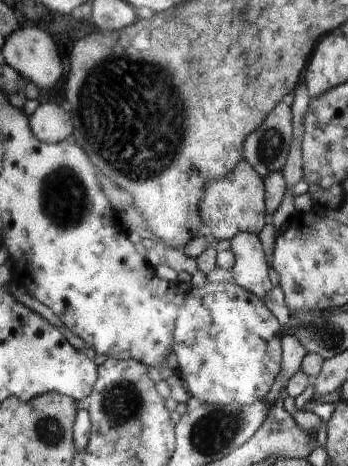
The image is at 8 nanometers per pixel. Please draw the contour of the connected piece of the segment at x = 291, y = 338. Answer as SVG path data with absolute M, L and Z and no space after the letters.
M287 334L283 336L283 365L274 381L273 387L267 393L266 400L273 405L279 393L286 388L287 382L302 366L303 358L307 355L306 347L298 340L297 336Z

